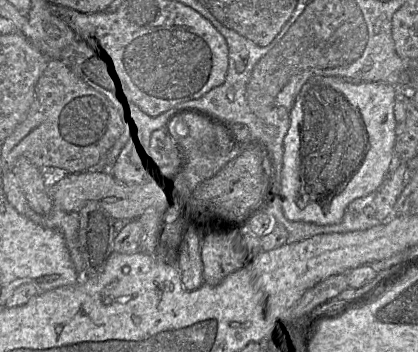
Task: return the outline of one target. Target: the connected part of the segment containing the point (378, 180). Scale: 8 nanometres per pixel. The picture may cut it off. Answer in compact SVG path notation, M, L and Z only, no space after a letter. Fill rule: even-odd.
M316 76L303 85L291 110L291 124L284 139L280 196L282 210L289 220L336 224L353 200L382 185L394 156L396 94L397 88L390 83L354 82L334 76Z

